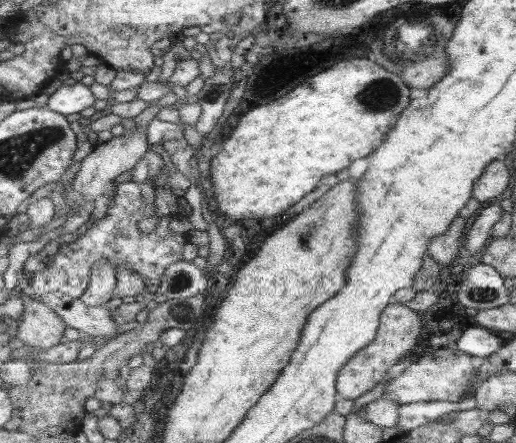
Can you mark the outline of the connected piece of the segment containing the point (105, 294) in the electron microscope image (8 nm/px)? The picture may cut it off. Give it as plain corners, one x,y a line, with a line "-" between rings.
98,262
93,269
91,286
82,297
91,306
100,306
112,301
119,287
118,267
112,262

